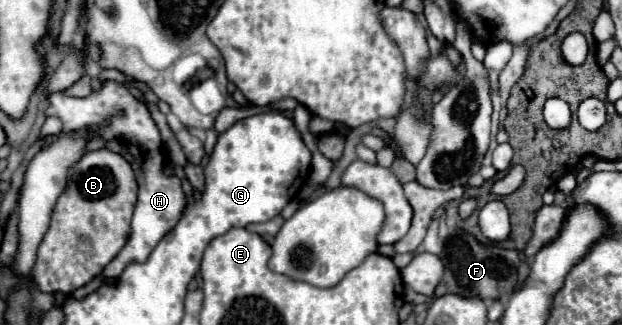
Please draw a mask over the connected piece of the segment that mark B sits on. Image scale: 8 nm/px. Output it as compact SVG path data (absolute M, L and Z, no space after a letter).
M105 148L83 154L79 162L69 168L67 186L53 208L51 224L37 248L37 262L29 280L41 292L71 294L73 290L85 286L125 246L131 232L135 202L135 174L121 154Z

